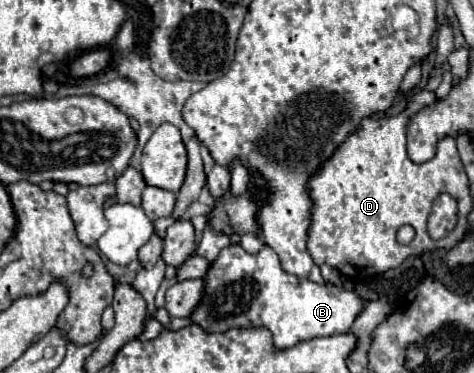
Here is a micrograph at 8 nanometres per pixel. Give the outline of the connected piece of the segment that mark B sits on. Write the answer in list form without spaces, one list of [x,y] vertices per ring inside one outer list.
[[[229,244],[203,276],[203,298],[189,320],[205,332],[267,328],[273,334],[273,348],[285,350],[303,340],[349,332],[363,306],[365,300],[355,294],[353,282],[321,286],[307,278],[287,274],[279,264],[279,256],[269,246],[263,246],[257,254],[247,254],[239,244]]]

